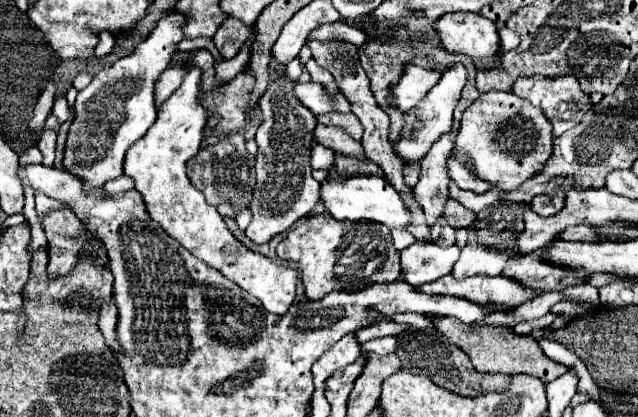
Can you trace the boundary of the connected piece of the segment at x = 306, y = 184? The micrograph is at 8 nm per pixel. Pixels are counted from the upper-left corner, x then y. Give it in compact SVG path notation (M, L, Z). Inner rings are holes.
M277 70L271 86L261 94L259 100L263 122L255 132L255 142L259 146L255 164L257 184L249 206L253 220L245 230L245 234L257 244L269 242L275 234L289 230L319 202L321 184L311 174L313 128L317 126L317 118L295 96L295 84L297 82L285 76L285 70Z

